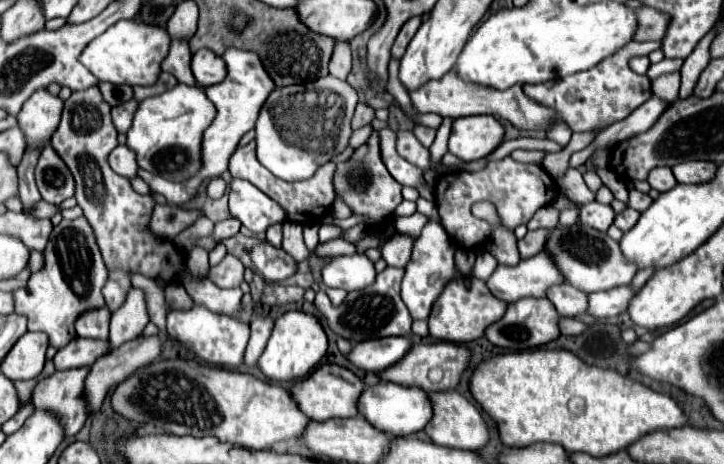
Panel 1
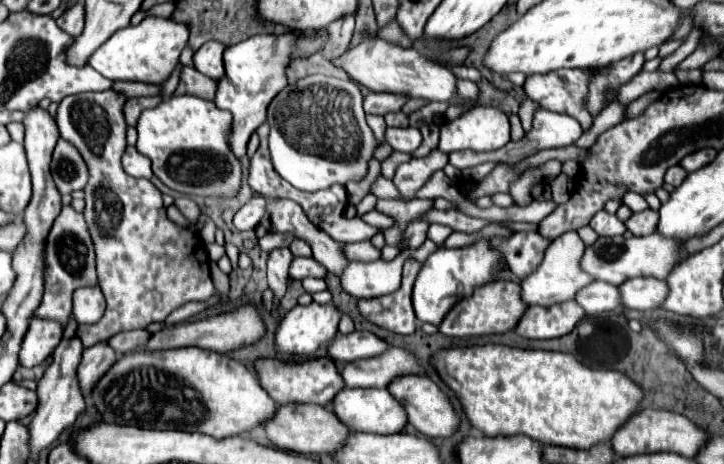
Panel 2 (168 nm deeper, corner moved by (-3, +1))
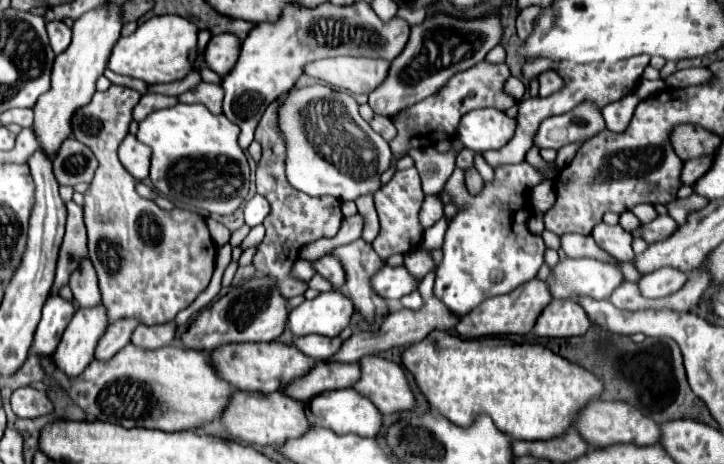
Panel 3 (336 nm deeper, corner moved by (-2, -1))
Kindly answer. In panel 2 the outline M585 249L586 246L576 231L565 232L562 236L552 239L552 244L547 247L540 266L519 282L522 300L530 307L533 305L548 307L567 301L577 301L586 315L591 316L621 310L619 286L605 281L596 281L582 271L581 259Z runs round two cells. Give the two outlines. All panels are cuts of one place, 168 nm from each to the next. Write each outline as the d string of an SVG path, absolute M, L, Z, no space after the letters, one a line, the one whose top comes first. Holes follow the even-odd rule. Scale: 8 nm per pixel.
M576 231L565 232L562 236L552 239L552 244L547 247L540 266L519 282L522 300L530 307L533 305L548 307L553 304L575 301L580 290L596 282L592 276L582 271L581 259L585 249L586 246Z
M605 281L588 284L575 297L577 304L585 310L586 315L599 315L604 312L619 311L622 300L619 286Z

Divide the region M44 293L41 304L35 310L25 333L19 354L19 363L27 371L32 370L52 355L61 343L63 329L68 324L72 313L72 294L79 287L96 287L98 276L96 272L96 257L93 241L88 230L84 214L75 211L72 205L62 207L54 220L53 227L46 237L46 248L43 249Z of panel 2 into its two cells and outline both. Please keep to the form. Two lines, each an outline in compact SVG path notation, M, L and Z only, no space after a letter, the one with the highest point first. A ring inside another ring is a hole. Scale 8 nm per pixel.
M72 205L62 207L59 216L54 220L53 227L46 237L43 259L45 262L44 293L42 293L41 304L35 310L34 317L57 320L57 323L65 327L72 313L73 292L79 287L98 285L93 241L91 241L84 214L75 211Z
M33 317L25 333L19 354L19 363L27 371L32 370L52 355L63 338L61 323L57 320Z

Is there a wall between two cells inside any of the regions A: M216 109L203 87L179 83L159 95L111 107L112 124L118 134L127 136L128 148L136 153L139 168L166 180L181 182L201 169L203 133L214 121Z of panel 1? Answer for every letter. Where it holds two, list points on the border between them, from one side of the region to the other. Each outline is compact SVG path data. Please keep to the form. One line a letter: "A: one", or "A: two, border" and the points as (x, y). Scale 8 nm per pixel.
A: two, border (138, 102), (132, 118), (126, 133)

